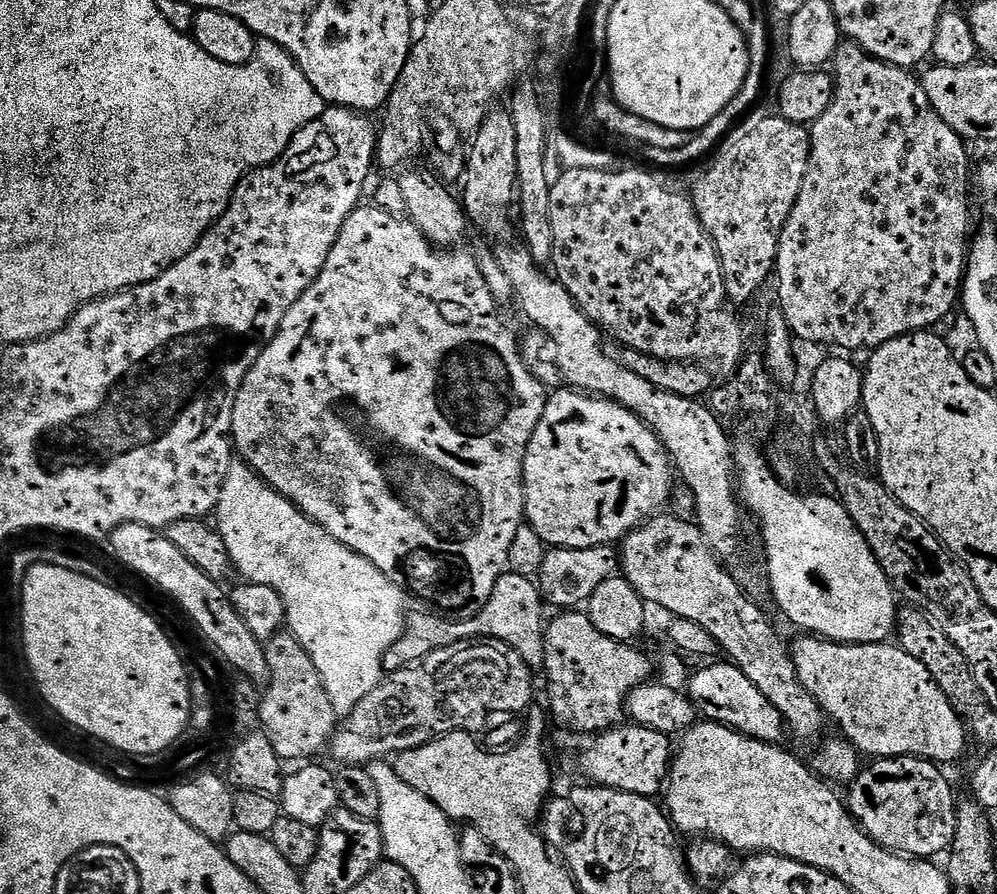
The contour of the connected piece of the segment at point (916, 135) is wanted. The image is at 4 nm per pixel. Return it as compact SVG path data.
M851 42L841 43L840 49L834 57L834 65L836 64L836 72L834 71L834 91L832 93L832 101L830 106L822 114L822 118L818 118L816 123L811 125L810 139L812 141L812 155L808 157L808 173L804 179L802 190L798 194L798 202L790 214L789 220L782 234L780 235L780 246L776 255L776 267L774 269L774 280L780 283L780 304L779 311L784 313L784 321L787 322L788 328L797 341L809 340L812 344L833 344L836 348L849 348L852 352L860 352L863 348L867 350L875 350L881 348L886 342L890 342L899 336L906 336L910 332L923 332L931 329L932 324L936 324L952 307L957 307L958 301L961 299L962 292L956 288L956 280L964 283L964 271L960 269L960 252L968 252L970 247L970 238L964 234L964 220L970 216L968 209L968 190L970 194L970 163L966 150L964 149L965 141L950 126L946 126L946 122L934 110L934 106L930 106L930 98L926 98L926 90L923 83L919 79L912 77L913 73L906 68L897 68L895 64L888 64L885 60L876 60L868 52L858 44Z

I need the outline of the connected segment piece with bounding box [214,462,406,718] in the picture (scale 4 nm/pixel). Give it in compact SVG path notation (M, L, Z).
M233 463L228 470L214 513L214 524L222 542L226 542L227 559L236 563L245 581L282 590L280 596L285 604L286 624L291 635L304 647L306 654L310 654L337 717L347 718L358 702L382 684L386 672L384 656L390 646L402 638L406 627L404 589L386 578L378 566L338 542L338 538L318 526L303 510L291 504L281 492L270 487L254 469L243 463Z

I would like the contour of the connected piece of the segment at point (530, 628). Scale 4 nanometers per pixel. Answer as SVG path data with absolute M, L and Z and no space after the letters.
M509 570L494 582L494 590L488 599L488 605L481 612L467 618L457 619L457 624L448 628L448 636L452 640L468 640L471 636L497 636L505 640L509 648L515 648L524 658L539 657L544 650L544 616L545 601L535 583L532 584L524 576L519 576L515 570Z

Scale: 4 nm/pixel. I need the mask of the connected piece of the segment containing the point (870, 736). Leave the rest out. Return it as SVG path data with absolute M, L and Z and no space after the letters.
M811 634L801 635L801 640L791 641L790 651L792 653L792 661L796 667L798 678L802 682L802 686L806 686L806 690L810 690L810 694L820 704L820 709L824 711L825 717L832 718L836 716L836 720L840 723L843 735L849 744L856 749L857 752L868 758L887 758L890 756L919 756L925 760L931 760L937 766L945 766L944 764L952 764L964 752L964 747L968 744L968 736L964 733L966 729L965 721L961 720L960 715L956 713L952 703L946 698L946 694L942 694L942 690L934 682L934 678L930 674L930 670L926 670L926 666L922 666L922 662L918 662L918 658L914 658L910 654L906 654L906 650L897 646L892 642L882 644L839 644L836 640L825 640L819 636Z

